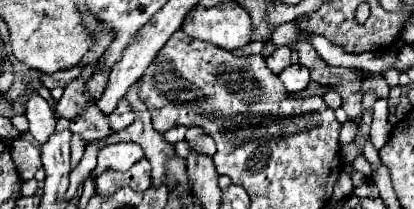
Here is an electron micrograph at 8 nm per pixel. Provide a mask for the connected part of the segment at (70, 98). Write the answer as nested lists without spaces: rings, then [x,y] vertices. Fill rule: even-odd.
[[[96,64],[92,66],[84,66],[84,72],[78,80],[70,82],[66,88],[64,88],[64,96],[58,100],[58,106],[56,106],[56,116],[64,116],[64,118],[74,118],[82,112],[82,108],[86,106],[86,102],[90,102],[92,98],[84,94],[84,84],[88,80],[88,76],[92,74],[92,70],[96,70]]]

